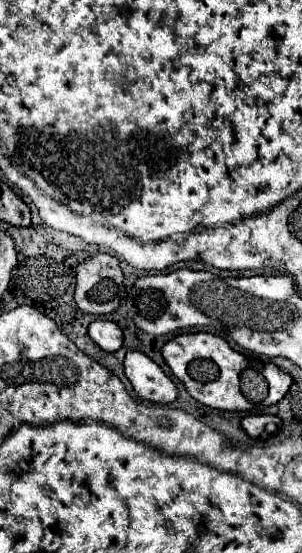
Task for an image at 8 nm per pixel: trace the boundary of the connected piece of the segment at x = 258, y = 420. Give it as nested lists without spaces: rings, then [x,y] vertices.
[[[250,414],[250,416],[246,416],[242,420],[242,428],[246,430],[248,436],[258,438],[264,432],[264,428],[266,428],[268,422],[278,422],[278,420],[280,420],[278,416],[256,416],[256,414]]]

